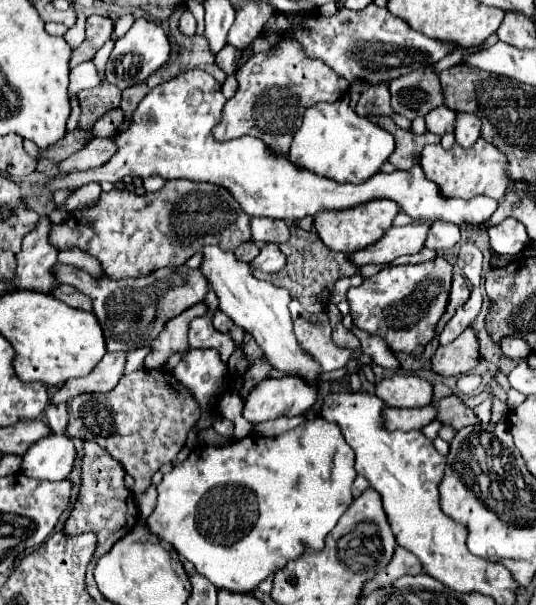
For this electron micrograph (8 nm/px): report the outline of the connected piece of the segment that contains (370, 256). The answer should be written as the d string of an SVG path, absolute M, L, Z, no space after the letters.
M412 223L406 227L390 227L386 235L382 235L376 245L360 249L348 255L348 261L356 267L364 267L370 263L390 263L400 255L418 253L424 247L428 225Z

